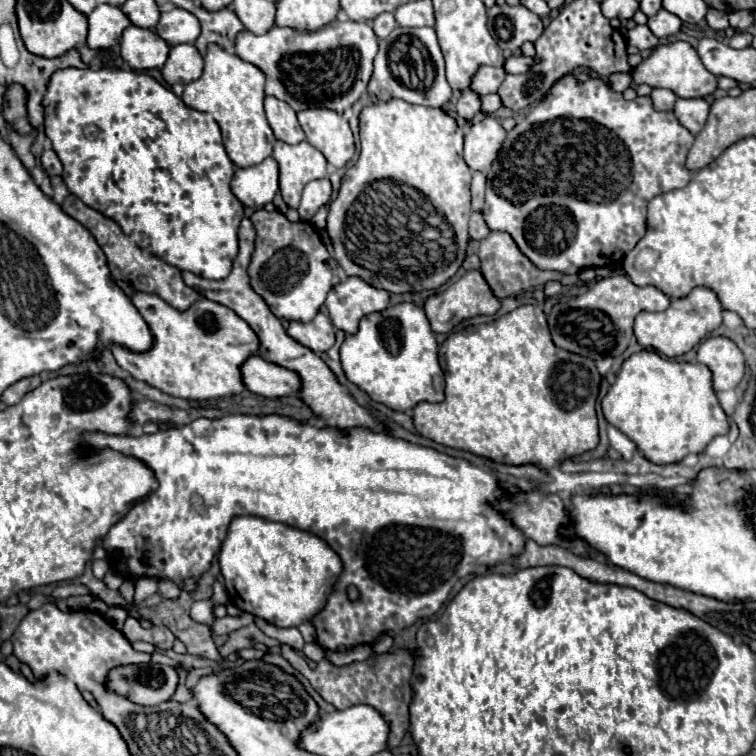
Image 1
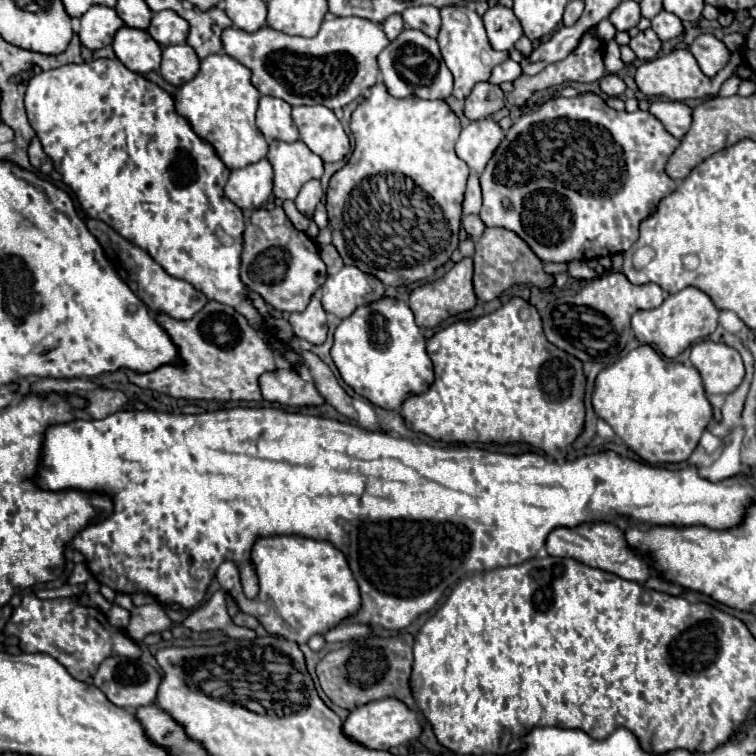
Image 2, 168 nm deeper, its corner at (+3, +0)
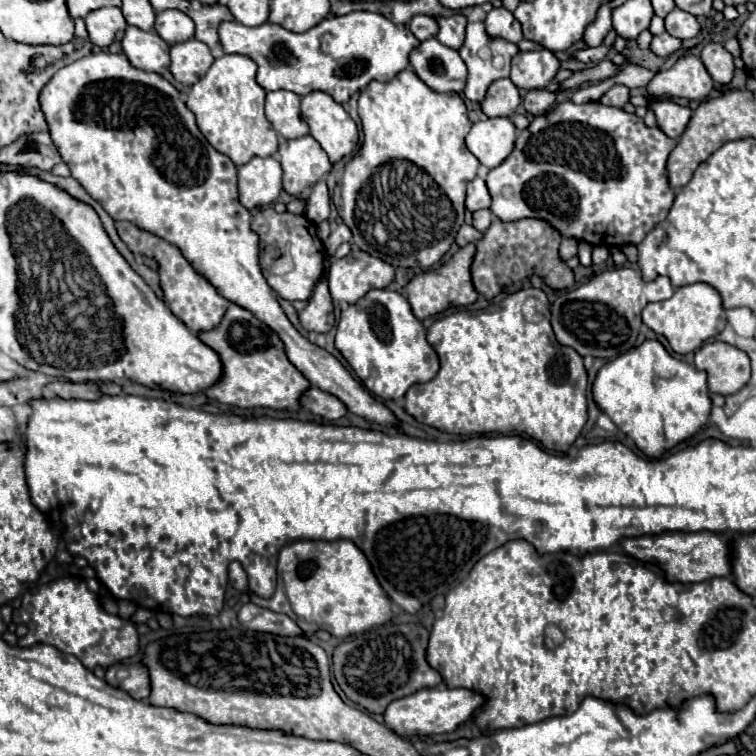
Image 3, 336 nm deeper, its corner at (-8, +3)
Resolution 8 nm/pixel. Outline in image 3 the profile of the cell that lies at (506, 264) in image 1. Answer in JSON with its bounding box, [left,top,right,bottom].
[470,217,574,299]

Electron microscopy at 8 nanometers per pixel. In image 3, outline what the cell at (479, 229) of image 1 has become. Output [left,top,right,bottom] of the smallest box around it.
[472,209,490,231]

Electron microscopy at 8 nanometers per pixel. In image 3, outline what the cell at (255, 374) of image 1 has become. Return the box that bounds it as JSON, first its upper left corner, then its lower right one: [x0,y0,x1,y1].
[302,387,348,421]

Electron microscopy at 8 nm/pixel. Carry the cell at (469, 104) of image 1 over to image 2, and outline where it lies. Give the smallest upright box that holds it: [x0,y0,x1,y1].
[465,82,503,120]

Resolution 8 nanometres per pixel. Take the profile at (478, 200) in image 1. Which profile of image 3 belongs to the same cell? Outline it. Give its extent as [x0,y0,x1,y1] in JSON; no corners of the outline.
[466,177,490,211]

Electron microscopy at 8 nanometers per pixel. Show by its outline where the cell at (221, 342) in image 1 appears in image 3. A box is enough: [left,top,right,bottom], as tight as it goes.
[200,305,310,411]

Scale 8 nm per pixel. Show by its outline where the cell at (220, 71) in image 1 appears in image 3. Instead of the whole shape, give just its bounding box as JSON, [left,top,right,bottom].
[186,55,278,167]

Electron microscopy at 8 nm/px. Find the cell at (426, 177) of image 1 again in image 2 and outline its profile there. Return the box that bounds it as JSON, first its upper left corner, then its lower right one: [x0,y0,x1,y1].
[321,82,469,320]

